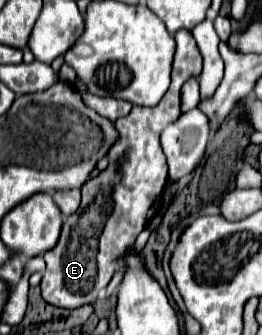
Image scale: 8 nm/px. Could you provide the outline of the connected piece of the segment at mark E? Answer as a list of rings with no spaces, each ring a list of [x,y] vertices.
[[[179,30],[175,42],[177,52],[167,94],[155,108],[133,106],[127,116],[115,122],[121,138],[109,150],[109,168],[83,186],[81,208],[65,220],[57,246],[45,254],[47,270],[41,280],[41,294],[51,306],[79,308],[95,302],[99,290],[113,278],[117,262],[135,244],[135,238],[157,210],[161,210],[161,194],[167,184],[167,158],[163,158],[163,148],[159,146],[159,134],[181,116],[179,102],[183,82],[191,74],[201,74],[201,54],[193,34]]]

